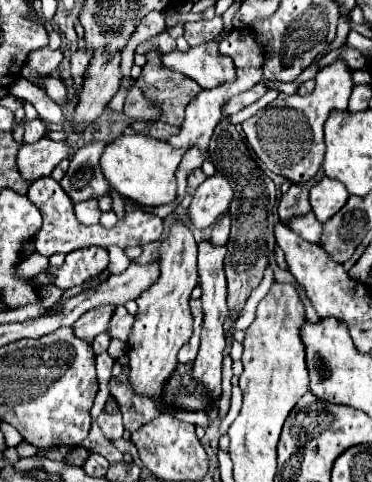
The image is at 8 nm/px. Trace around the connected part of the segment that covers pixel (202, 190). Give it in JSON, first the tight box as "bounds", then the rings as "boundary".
{"bounds":[187,174,233,230],"boundary":[[[215,174],[215,176],[207,178],[195,190],[193,200],[187,208],[187,216],[189,216],[191,226],[197,228],[197,230],[205,230],[223,212],[227,212],[231,200],[233,200],[233,190],[221,174]]]}

